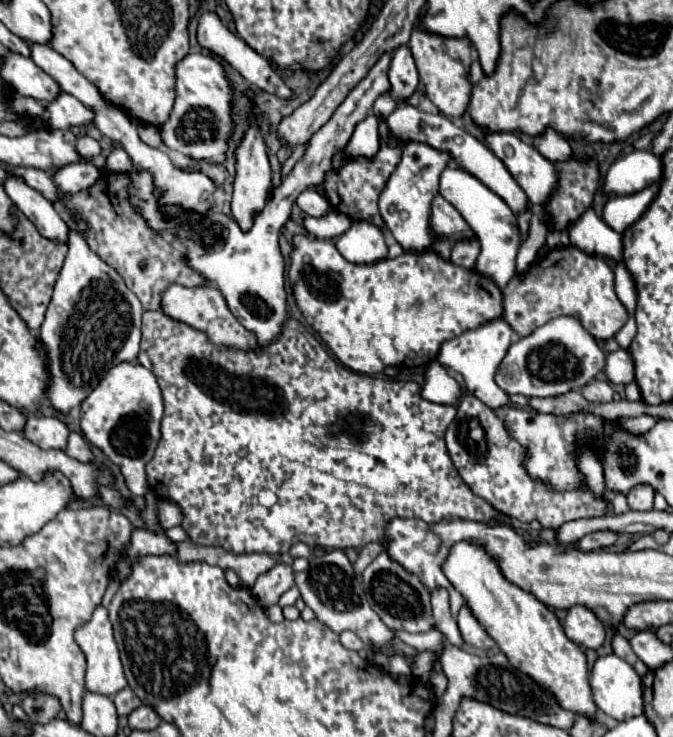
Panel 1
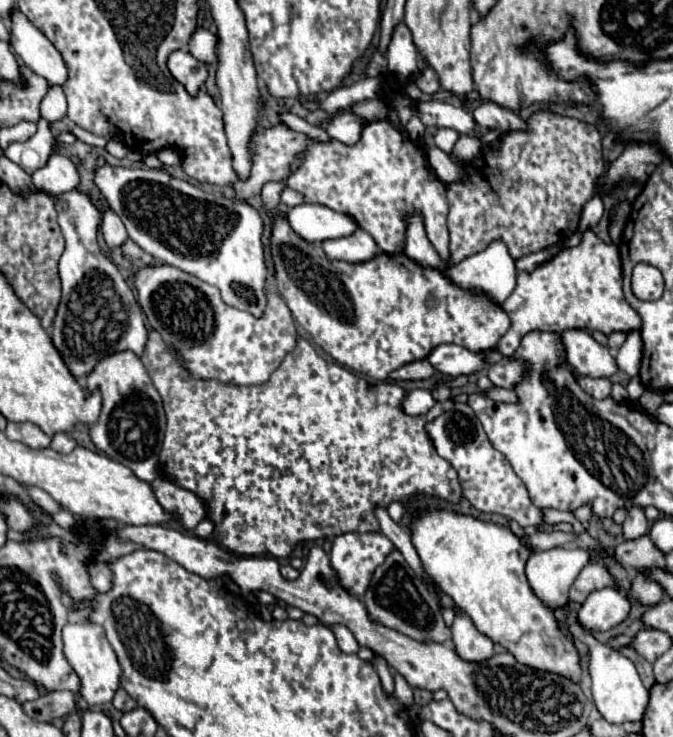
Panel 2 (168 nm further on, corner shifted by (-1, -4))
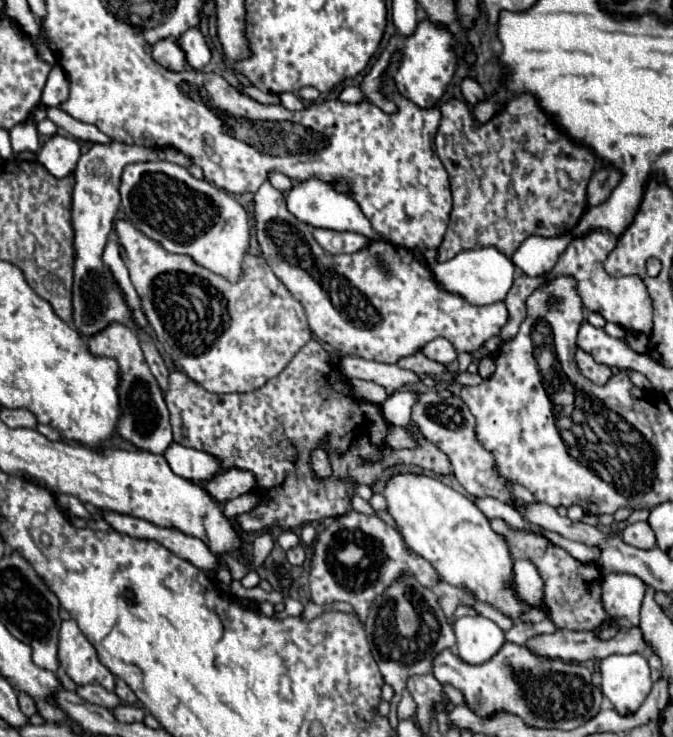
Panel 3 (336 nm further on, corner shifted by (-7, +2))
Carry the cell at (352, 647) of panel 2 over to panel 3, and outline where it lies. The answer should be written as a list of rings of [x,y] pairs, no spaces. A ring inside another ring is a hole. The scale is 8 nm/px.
[[[287,598],[285,600],[285,610],[281,614],[275,614],[277,618],[285,618],[285,616],[301,616],[305,610],[305,606],[299,602],[299,600],[293,600],[293,598]]]

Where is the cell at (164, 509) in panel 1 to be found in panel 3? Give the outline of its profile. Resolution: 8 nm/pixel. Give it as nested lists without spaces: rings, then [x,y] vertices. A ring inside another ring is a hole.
[[[233,468],[223,474],[217,474],[207,482],[195,482],[195,484],[199,484],[215,502],[225,504],[233,498],[239,498],[241,494],[255,490],[255,476],[251,472]]]

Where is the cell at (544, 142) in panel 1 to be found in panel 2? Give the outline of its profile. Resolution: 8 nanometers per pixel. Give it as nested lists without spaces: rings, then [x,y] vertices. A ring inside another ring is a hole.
[[[481,102],[477,108],[473,108],[473,118],[481,128],[497,128],[501,132],[505,130],[525,130],[525,120],[517,114],[499,108],[493,102]]]

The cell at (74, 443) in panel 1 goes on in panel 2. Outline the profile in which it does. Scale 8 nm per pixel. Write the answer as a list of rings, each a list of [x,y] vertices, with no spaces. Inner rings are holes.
[[[55,434],[53,438],[51,438],[51,444],[49,444],[55,452],[61,452],[61,454],[69,454],[75,446],[77,446],[77,442],[69,436],[69,434]]]

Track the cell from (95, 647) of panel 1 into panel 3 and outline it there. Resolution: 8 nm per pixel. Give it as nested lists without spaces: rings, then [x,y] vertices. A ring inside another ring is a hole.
[[[75,620],[61,624],[59,662],[75,684],[99,684],[107,692],[115,692],[115,676],[101,664],[95,646],[83,636]]]

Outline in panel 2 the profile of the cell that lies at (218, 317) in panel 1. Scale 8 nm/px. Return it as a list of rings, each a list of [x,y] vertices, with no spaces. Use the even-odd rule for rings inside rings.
[[[169,264],[157,266],[143,266],[133,276],[133,286],[137,290],[137,302],[143,308],[147,322],[153,330],[161,334],[165,344],[179,356],[181,366],[189,372],[195,380],[219,380],[221,384],[235,384],[235,386],[257,386],[265,384],[269,376],[279,368],[283,358],[295,348],[297,344],[297,328],[281,294],[265,290],[267,308],[261,318],[237,310],[221,300],[221,294],[215,286],[175,268]]]

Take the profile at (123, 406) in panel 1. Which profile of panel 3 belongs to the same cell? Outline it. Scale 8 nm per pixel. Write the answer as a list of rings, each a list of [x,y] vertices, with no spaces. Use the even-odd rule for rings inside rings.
[[[111,324],[107,330],[89,338],[89,350],[99,358],[113,358],[119,364],[119,422],[115,426],[115,434],[125,442],[133,444],[139,450],[151,454],[163,454],[171,444],[171,424],[169,410],[163,398],[163,390],[159,388],[155,376],[143,358],[137,334],[121,324]]]

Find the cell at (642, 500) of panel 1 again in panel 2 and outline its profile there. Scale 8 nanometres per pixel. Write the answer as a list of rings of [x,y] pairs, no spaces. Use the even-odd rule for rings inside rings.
[[[639,506],[629,508],[629,516],[623,522],[623,538],[625,540],[635,540],[635,538],[645,536],[647,530],[649,530],[649,522],[643,514],[643,508],[639,508]]]

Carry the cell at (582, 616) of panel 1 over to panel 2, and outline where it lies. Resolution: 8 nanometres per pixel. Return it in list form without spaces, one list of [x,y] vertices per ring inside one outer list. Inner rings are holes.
[[[601,588],[587,596],[579,610],[581,624],[587,630],[611,630],[621,624],[631,612],[629,598],[615,588]]]

